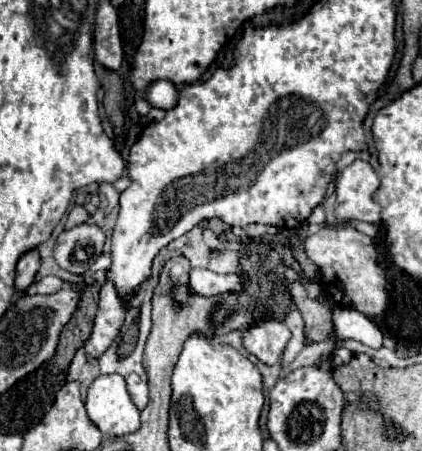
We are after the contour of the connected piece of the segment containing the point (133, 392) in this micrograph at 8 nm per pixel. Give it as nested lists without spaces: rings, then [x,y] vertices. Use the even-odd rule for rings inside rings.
[[[131,373],[129,377],[125,377],[125,381],[127,381],[127,391],[129,391],[133,403],[137,405],[139,411],[143,411],[143,409],[147,407],[147,403],[149,403],[147,381],[143,381],[143,379],[141,379],[139,375],[135,375],[135,373]]]

